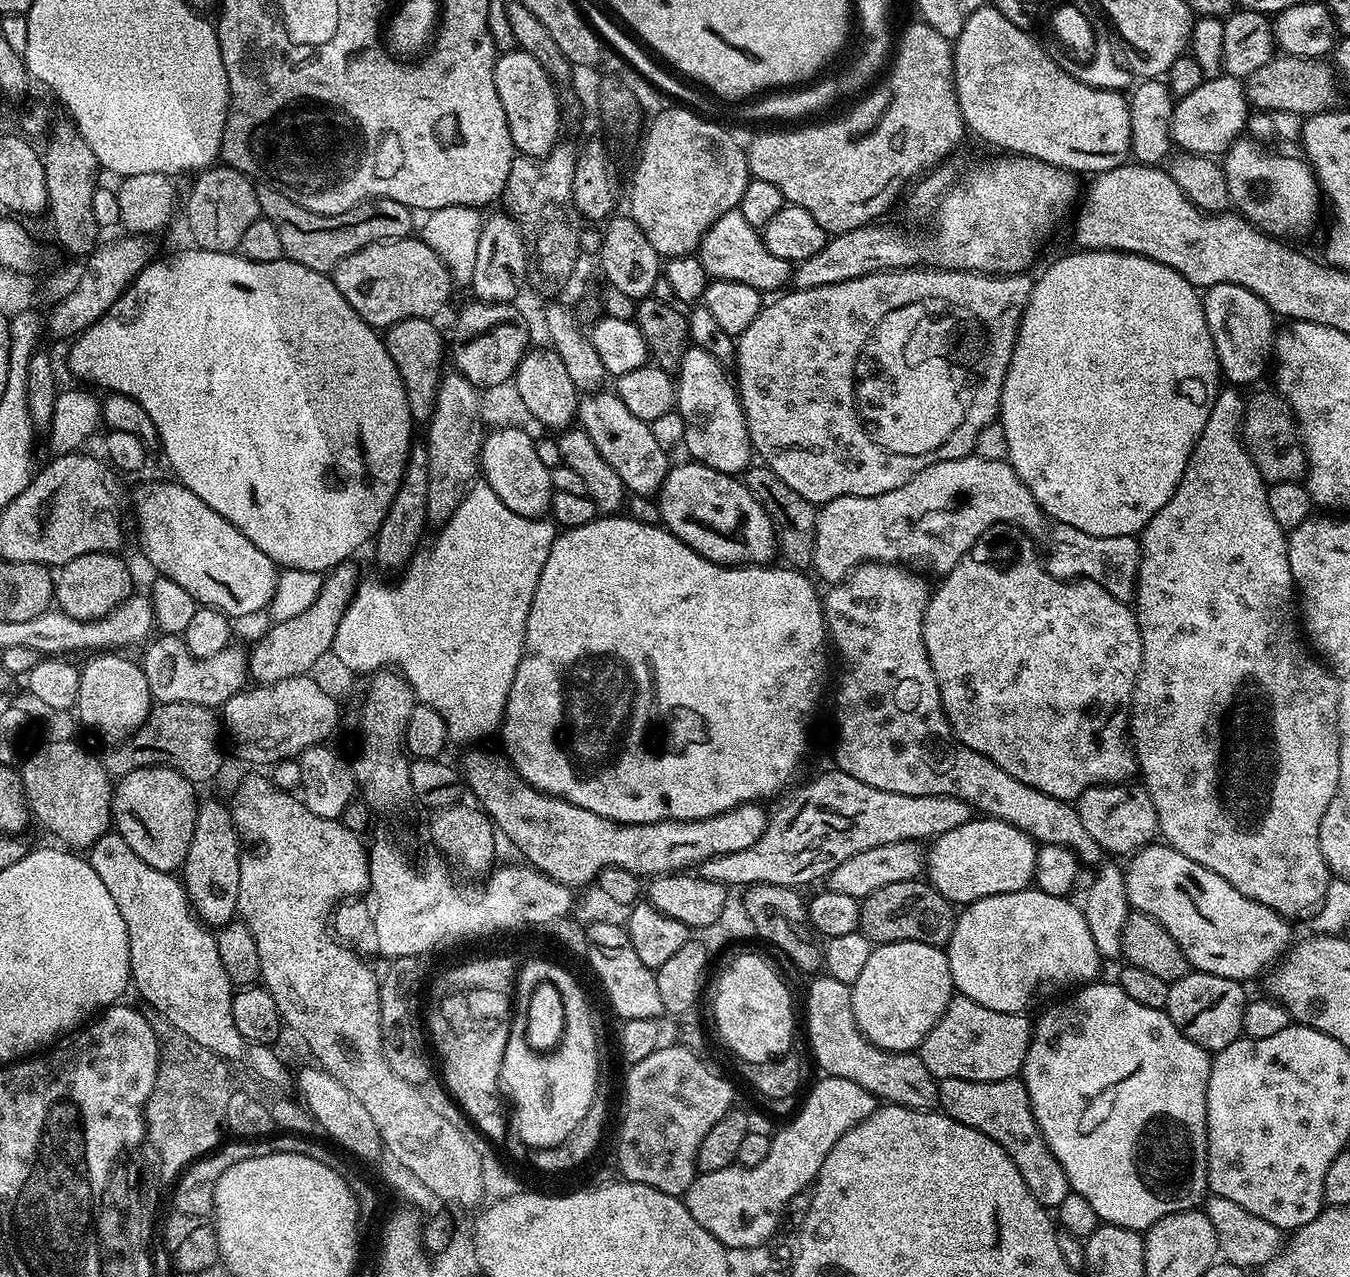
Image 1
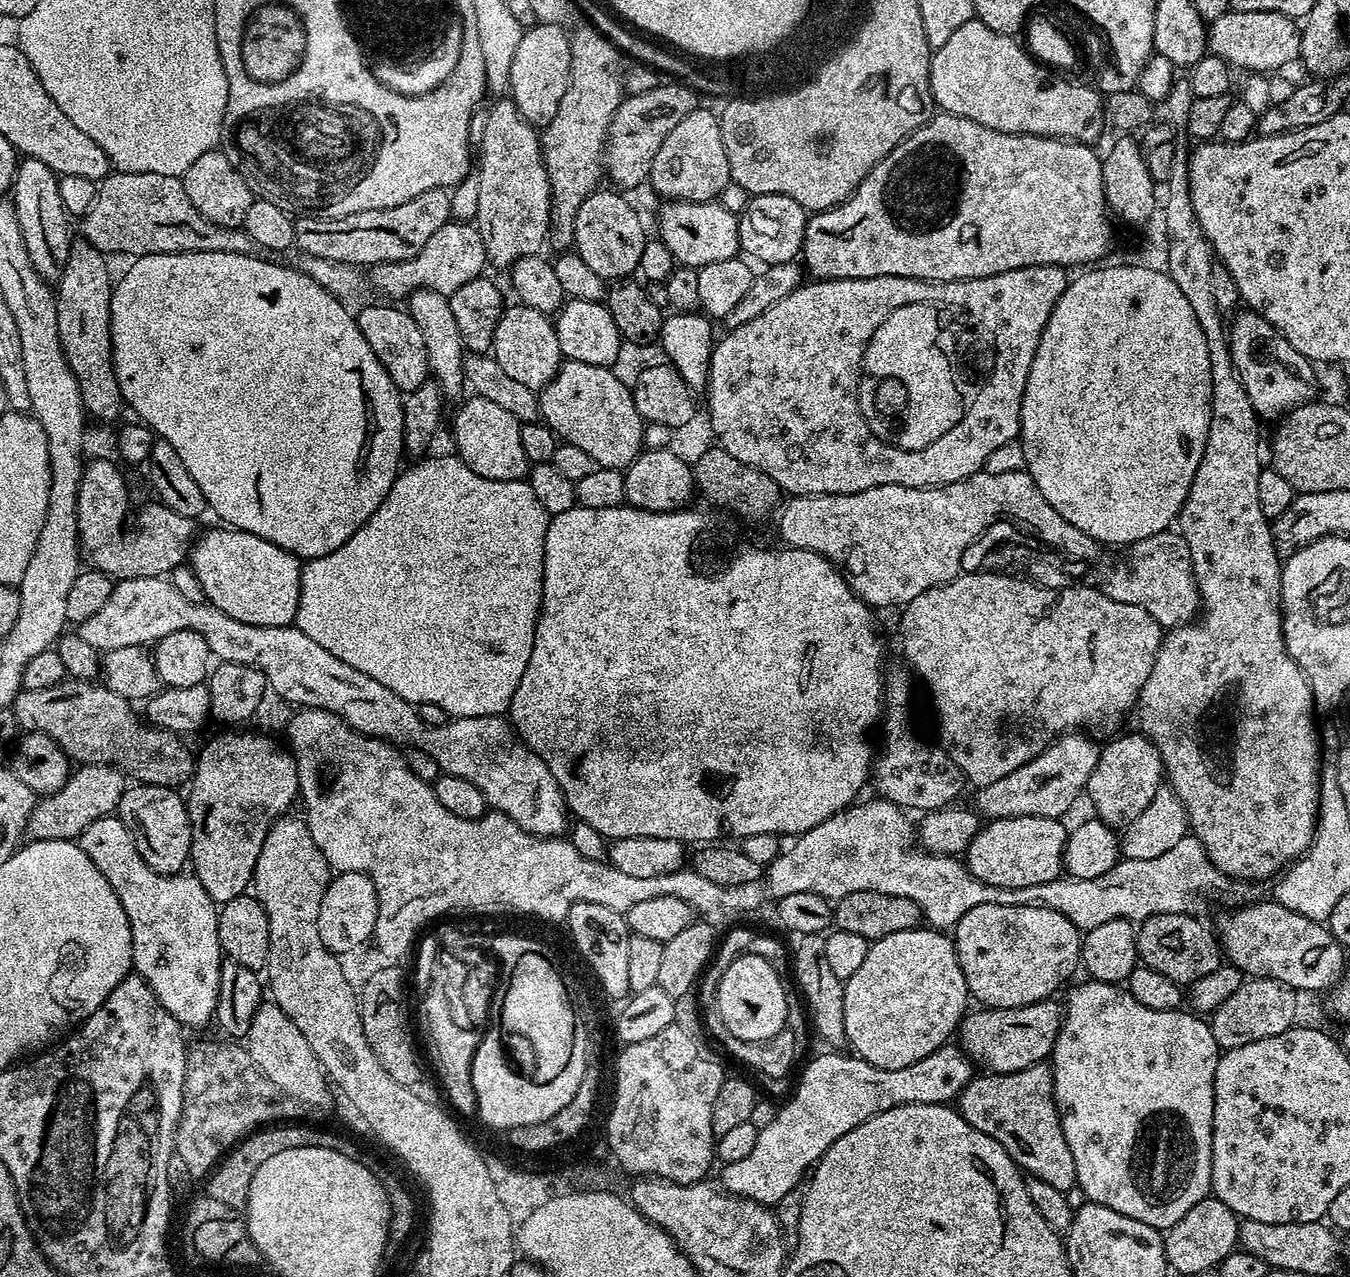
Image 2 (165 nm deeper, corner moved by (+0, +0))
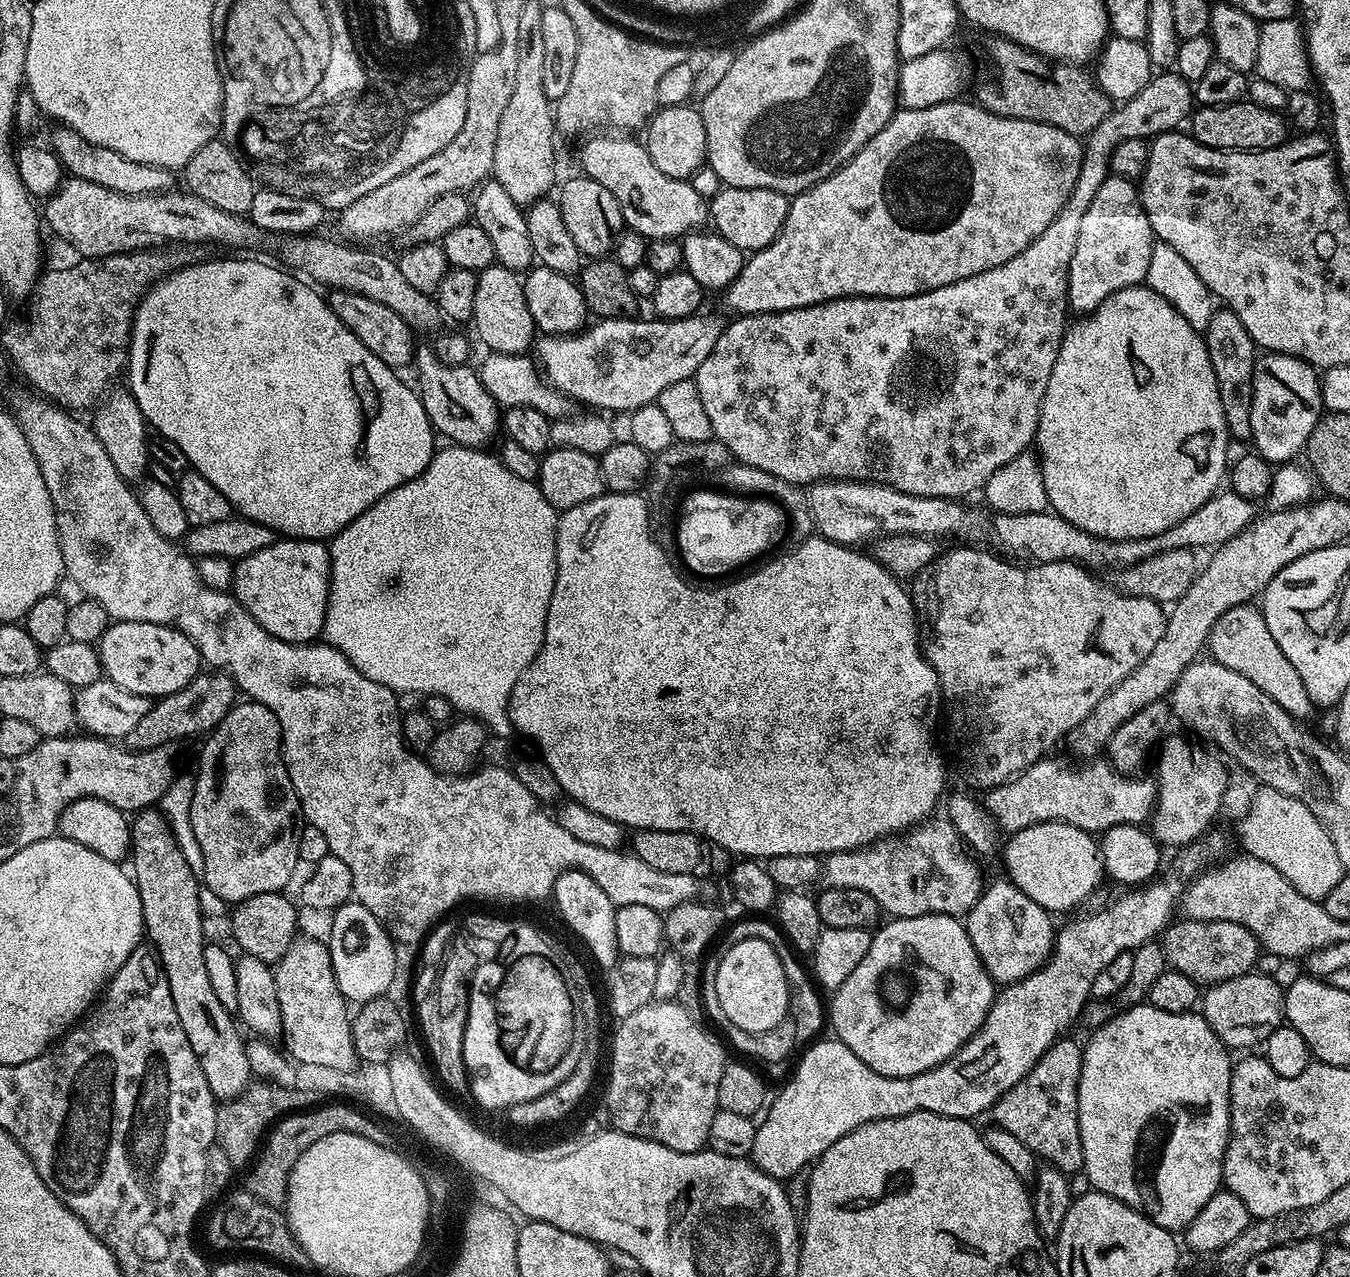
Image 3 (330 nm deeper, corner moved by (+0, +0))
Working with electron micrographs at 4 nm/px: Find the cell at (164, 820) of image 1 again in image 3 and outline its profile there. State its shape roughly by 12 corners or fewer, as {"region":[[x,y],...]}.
{"region":[[155,807],[131,817],[144,931],[212,1095],[253,1079],[204,961],[198,873]]}

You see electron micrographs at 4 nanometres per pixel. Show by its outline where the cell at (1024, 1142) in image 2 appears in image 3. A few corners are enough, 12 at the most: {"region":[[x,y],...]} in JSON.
{"region":[[1061,1038],[990,1109],[1041,1161],[1084,1170],[1083,1047]]}

